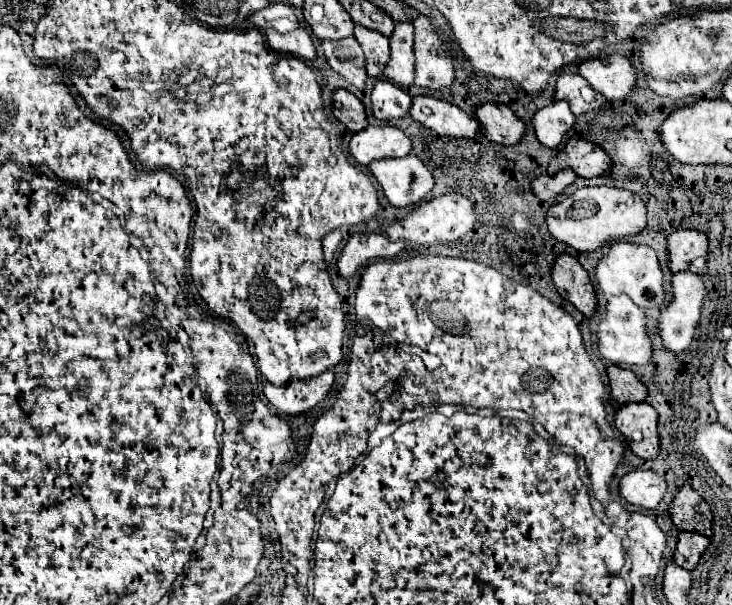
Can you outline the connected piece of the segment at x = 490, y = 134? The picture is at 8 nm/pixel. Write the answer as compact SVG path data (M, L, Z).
M493 102L481 104L475 108L473 116L479 122L481 136L485 136L487 140L497 142L497 144L511 146L511 144L519 142L525 132L523 122L505 104L493 104Z

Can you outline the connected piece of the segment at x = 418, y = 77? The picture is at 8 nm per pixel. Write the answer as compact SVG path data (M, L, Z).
M417 16L413 20L415 26L415 86L423 88L447 88L455 80L453 60L439 52L439 36L435 34L431 20L427 16Z

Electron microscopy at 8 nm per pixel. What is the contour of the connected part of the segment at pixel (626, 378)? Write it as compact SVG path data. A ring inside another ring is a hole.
M609 364L607 376L609 376L609 388L611 388L609 402L615 410L627 402L643 402L647 398L647 388L631 370Z

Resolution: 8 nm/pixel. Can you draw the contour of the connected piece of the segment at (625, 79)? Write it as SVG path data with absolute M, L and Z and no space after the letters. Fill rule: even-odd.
M621 54L583 60L575 72L607 100L625 98L635 90L635 68L631 66L631 60Z

